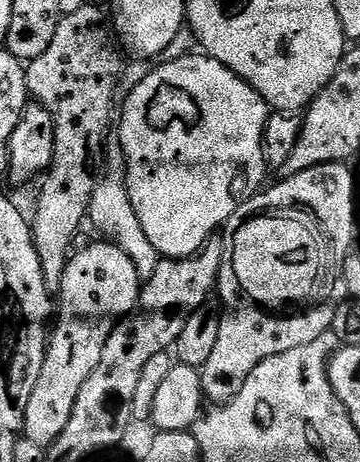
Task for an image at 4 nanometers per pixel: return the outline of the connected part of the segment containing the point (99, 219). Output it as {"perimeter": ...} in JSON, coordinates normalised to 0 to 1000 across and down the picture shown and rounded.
{"perimeter":[[[308,301],[294,307],[294,325],[286,342],[264,413],[253,422],[253,439],[239,461],[250,489],[258,487],[294,519],[333,535],[344,550],[375,574],[378,591],[397,608],[419,602],[431,591],[444,548],[422,535],[417,517],[389,489],[386,470],[364,442],[358,409],[347,400],[347,329],[339,327],[333,303]]]}

